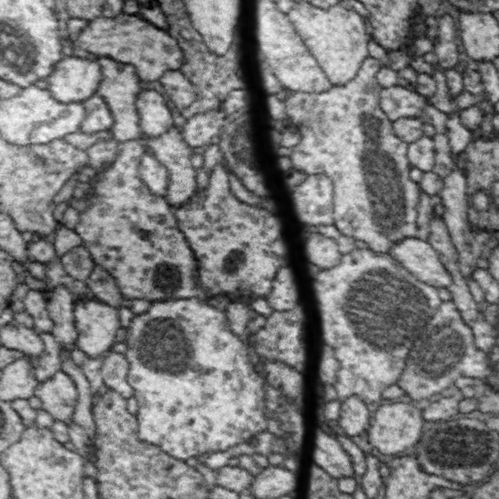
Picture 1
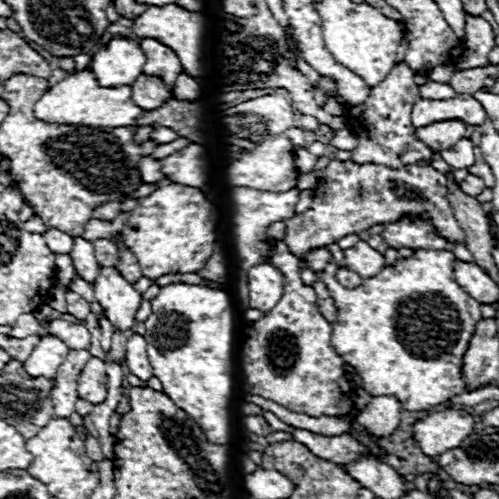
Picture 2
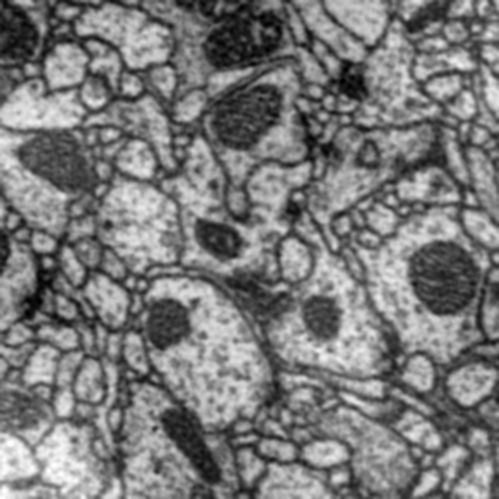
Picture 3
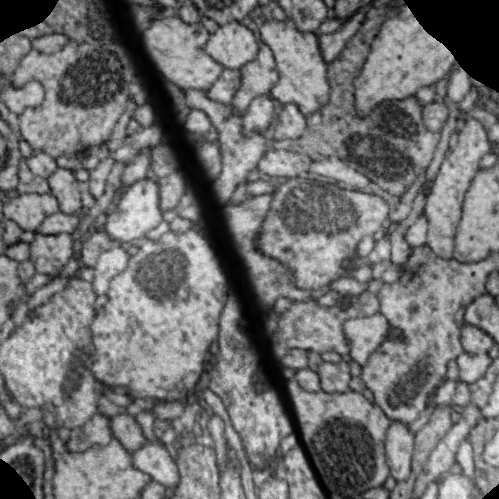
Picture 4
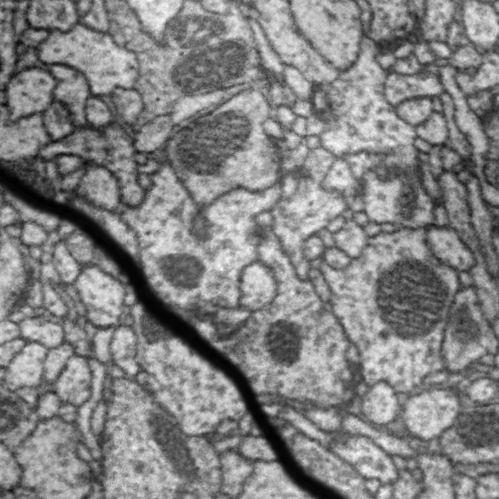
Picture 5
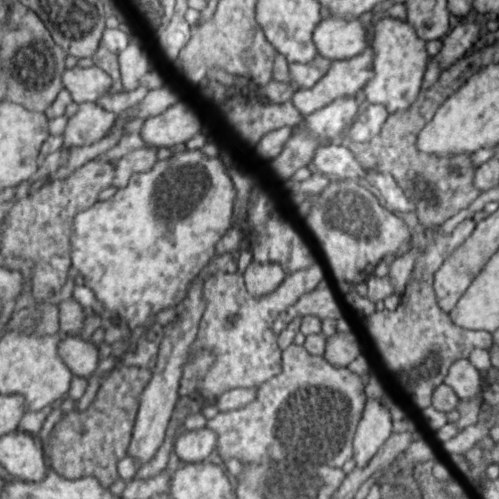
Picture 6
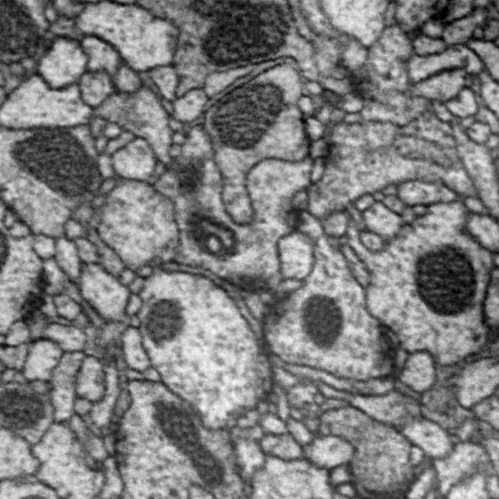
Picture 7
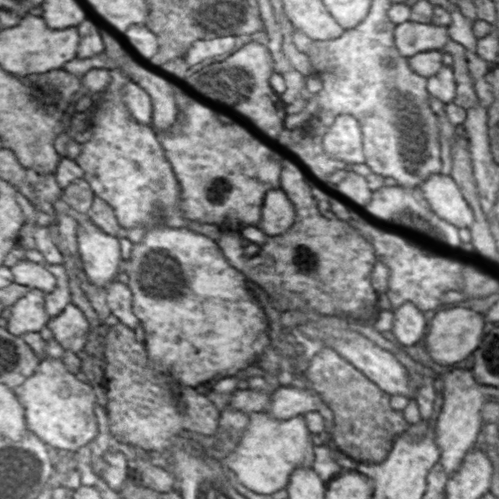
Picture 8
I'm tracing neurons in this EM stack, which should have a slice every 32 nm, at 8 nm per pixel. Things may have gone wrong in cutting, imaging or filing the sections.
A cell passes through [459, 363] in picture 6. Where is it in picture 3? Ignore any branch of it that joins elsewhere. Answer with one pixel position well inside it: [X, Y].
[459, 59]

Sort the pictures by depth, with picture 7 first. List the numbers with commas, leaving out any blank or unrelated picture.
7, 2, 3, 5, 4, 8, 1, 6

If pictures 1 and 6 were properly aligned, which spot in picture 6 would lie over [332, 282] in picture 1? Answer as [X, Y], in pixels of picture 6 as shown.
[315, 370]

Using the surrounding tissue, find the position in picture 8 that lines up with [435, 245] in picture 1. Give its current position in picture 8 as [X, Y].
[458, 179]

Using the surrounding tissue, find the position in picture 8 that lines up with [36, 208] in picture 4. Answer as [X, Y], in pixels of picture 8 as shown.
[30, 307]

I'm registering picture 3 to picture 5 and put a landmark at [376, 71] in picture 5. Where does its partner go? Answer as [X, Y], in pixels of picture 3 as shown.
[406, 48]

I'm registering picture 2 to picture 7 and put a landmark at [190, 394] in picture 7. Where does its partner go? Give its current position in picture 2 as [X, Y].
[194, 406]

